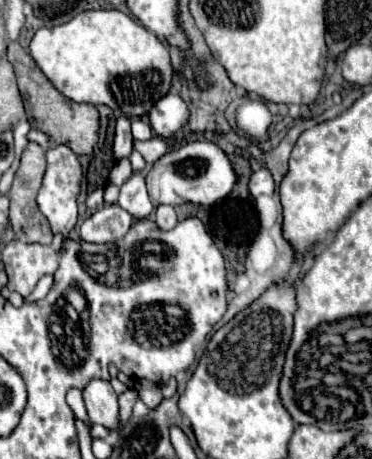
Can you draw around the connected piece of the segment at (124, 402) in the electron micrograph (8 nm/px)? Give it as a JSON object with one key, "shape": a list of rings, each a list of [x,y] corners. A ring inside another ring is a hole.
{"shape":[[[127,389],[125,393],[119,395],[119,423],[125,423],[131,417],[135,401],[137,401],[137,391],[135,389]]]}

